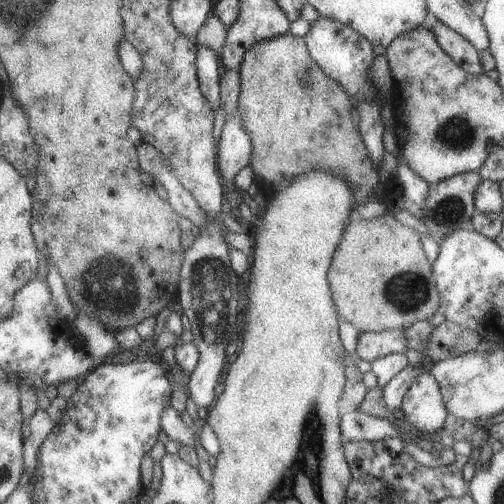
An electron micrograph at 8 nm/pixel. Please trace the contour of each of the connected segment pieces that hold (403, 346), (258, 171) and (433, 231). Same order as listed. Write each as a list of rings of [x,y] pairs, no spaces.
[[[388,329],[380,332],[359,332],[355,355],[371,363],[374,359],[379,359],[379,356],[406,353],[408,350],[409,342],[403,329]]]
[[[288,33],[283,34],[282,36],[277,36],[277,38],[261,40],[261,42],[253,44],[250,51],[248,51],[244,57],[242,70],[240,71],[240,78],[242,81],[242,90],[240,93],[239,114],[242,117],[242,120],[245,122],[245,127],[248,129],[248,132],[252,137],[254,150],[251,166],[254,169],[254,174],[256,175],[255,184],[258,188],[258,192],[264,197],[264,201],[267,202],[267,205],[274,199],[274,196],[277,195],[281,189],[287,189],[290,185],[293,185],[294,181],[299,176],[302,176],[305,174],[305,172],[309,172],[309,170],[329,170],[329,172],[333,172],[333,174],[337,174],[337,176],[345,178],[345,180],[351,184],[351,188],[353,188],[355,192],[353,212],[355,217],[357,216],[357,208],[361,204],[366,204],[367,202],[379,197],[377,194],[375,194],[375,188],[379,189],[383,187],[384,184],[380,183],[379,181],[379,168],[371,159],[364,139],[362,138],[362,134],[360,133],[357,115],[354,111],[355,106],[353,106],[353,100],[347,96],[345,88],[343,88],[343,86],[341,86],[341,84],[335,80],[334,77],[331,77],[325,73],[318,62],[311,57],[309,48],[307,47],[306,41],[303,37],[299,38]]]
[[[471,171],[441,180],[436,184],[430,184],[423,220],[425,220],[424,224],[427,226],[431,238],[440,243],[453,234],[455,230],[473,227],[472,221],[477,214],[475,192],[478,192],[482,183],[483,178],[479,175],[479,172]]]

